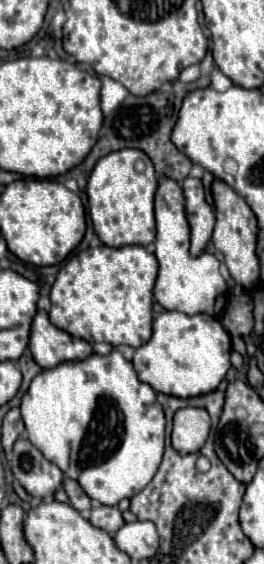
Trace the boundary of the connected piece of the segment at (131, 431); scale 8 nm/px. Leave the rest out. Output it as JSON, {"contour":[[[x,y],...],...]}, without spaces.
{"contour":[[[119,349],[109,355],[93,353],[83,361],[65,361],[53,369],[45,369],[33,377],[27,395],[21,399],[21,415],[27,429],[27,439],[53,461],[53,445],[61,441],[61,433],[69,437],[69,467],[63,473],[75,479],[89,499],[101,505],[117,505],[125,497],[139,493],[157,473],[165,449],[165,413],[157,401],[157,391],[141,383],[135,375],[131,361]]]}

